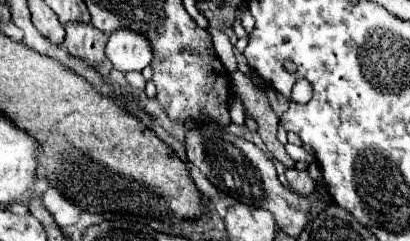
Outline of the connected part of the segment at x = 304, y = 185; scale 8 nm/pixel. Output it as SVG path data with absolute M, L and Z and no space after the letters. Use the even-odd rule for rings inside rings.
M288 168L286 170L286 178L288 178L290 188L294 192L298 192L298 194L310 194L316 188L316 184L308 176L308 172L302 172L302 170L296 170L296 168Z

